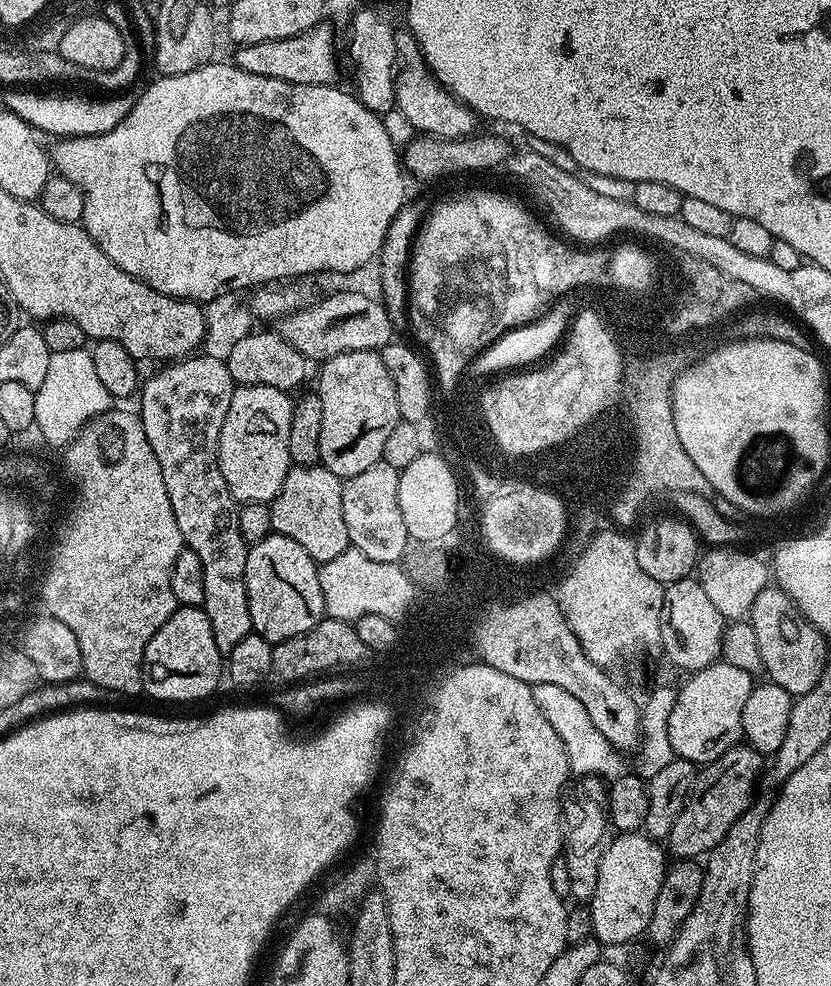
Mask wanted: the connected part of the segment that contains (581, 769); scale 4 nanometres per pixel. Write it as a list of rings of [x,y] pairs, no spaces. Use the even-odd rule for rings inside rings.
[[[549,683],[533,685],[532,693],[543,716],[557,731],[558,738],[562,739],[562,744],[566,747],[568,767],[575,775],[591,775],[613,780],[623,773],[621,753],[612,749],[602,734],[594,728],[586,708],[578,702],[578,698],[574,698],[574,694],[567,694],[560,686],[552,686]]]

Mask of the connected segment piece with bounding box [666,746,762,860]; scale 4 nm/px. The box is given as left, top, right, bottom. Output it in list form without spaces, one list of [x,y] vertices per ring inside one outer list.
[[[737,746],[726,750],[722,758],[699,769],[686,806],[682,814],[678,814],[678,822],[674,822],[674,830],[670,830],[668,835],[666,852],[669,857],[676,860],[707,857],[708,853],[714,850],[714,846],[718,846],[718,842],[726,838],[730,826],[738,822],[740,815],[748,809],[754,799],[758,781],[762,776],[760,760],[761,753],[755,752],[751,746]]]

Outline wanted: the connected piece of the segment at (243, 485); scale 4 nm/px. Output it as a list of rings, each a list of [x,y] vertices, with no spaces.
[[[239,385],[230,398],[230,410],[226,410],[226,422],[222,422],[220,435],[220,469],[222,478],[226,478],[226,486],[230,494],[241,505],[268,504],[282,490],[282,482],[286,482],[286,474],[293,467],[290,458],[290,418],[292,417],[293,397],[282,390],[274,390],[274,386]]]

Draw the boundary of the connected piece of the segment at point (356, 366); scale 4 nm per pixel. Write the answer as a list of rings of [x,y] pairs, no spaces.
[[[354,350],[343,352],[323,361],[320,368],[320,388],[322,398],[322,442],[320,443],[320,464],[341,478],[362,474],[369,466],[384,459],[386,438],[390,438],[396,424],[401,423],[398,398],[394,394],[394,382],[390,370],[382,362],[379,351]]]

